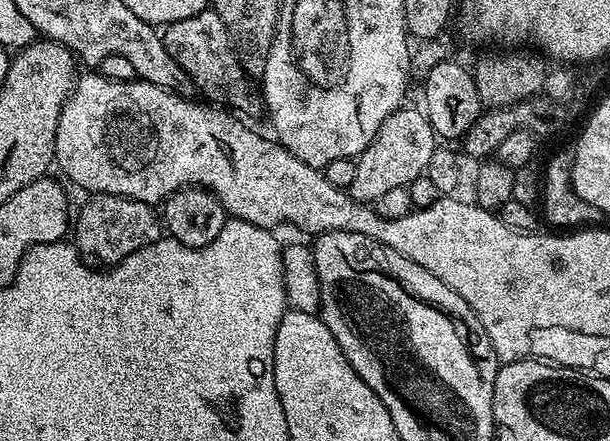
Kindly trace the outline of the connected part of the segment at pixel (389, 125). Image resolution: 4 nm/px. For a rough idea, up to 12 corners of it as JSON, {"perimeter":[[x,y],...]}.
{"perimeter":[[424,110],[392,111],[356,156],[349,196],[376,204],[424,176],[439,136]]}

